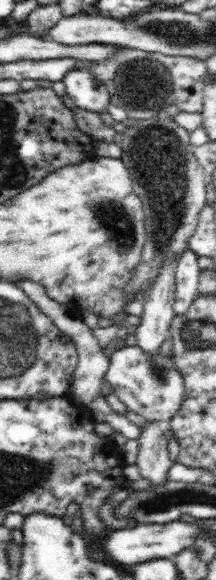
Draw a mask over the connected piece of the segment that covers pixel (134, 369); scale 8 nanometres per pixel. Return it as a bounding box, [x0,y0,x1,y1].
[103,346,185,423]

